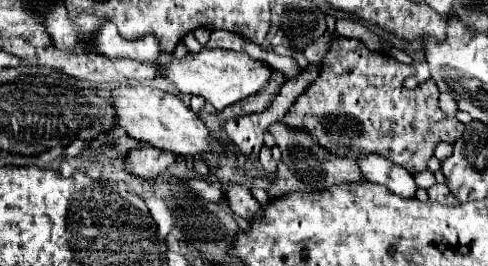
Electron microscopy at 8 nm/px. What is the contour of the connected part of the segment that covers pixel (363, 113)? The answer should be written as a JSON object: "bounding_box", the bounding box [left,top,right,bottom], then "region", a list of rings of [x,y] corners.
{"bounding_box":[282,36,464,174],"region":[[[338,36],[330,42],[318,78],[294,100],[282,124],[308,132],[312,140],[334,156],[356,160],[378,154],[404,166],[410,174],[424,172],[434,148],[440,142],[456,144],[464,134],[464,124],[440,110],[440,92],[432,80],[410,90],[404,86],[408,76],[412,74],[406,64],[384,52],[370,52],[356,38]]]}

